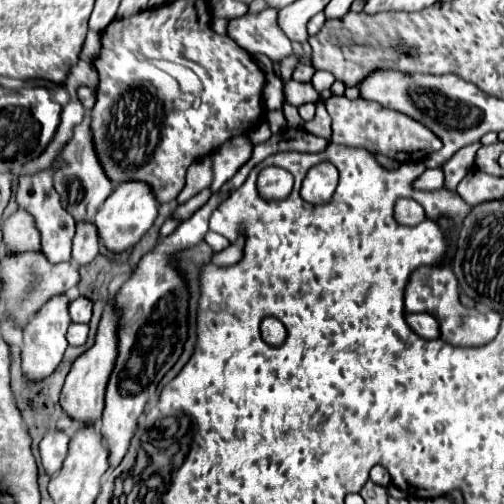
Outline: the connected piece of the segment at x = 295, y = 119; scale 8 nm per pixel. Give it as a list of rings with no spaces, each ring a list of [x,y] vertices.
[[[283,101],[283,113],[285,113],[285,119],[287,119],[289,127],[303,127],[303,121],[301,121],[295,105],[289,105],[287,101]]]

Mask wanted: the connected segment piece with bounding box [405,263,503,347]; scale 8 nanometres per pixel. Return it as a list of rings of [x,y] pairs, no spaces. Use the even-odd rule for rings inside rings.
[[[449,263],[443,265],[433,265],[431,269],[415,269],[411,273],[411,281],[407,283],[405,289],[405,311],[413,313],[431,313],[439,321],[439,333],[441,339],[447,341],[449,345],[461,345],[461,347],[479,347],[489,343],[501,325],[501,315],[499,313],[479,313],[477,309],[469,309],[459,301],[459,289],[457,289],[457,277],[453,275],[453,269]],[[427,275],[431,279],[429,285],[421,283],[421,277]]]

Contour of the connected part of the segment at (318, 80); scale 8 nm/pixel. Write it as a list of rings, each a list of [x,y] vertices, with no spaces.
[[[317,71],[317,73],[313,75],[313,79],[311,79],[313,87],[315,87],[315,89],[319,89],[319,91],[329,89],[329,87],[333,85],[333,81],[335,81],[335,77],[333,77],[331,73],[327,73],[327,71]]]

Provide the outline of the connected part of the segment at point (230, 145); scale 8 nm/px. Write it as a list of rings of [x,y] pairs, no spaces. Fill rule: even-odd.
[[[241,135],[241,137],[233,137],[231,141],[223,143],[213,155],[213,181],[210,190],[213,193],[219,191],[220,187],[231,179],[239,170],[243,163],[247,163],[247,159],[251,157],[253,145],[251,141]]]

